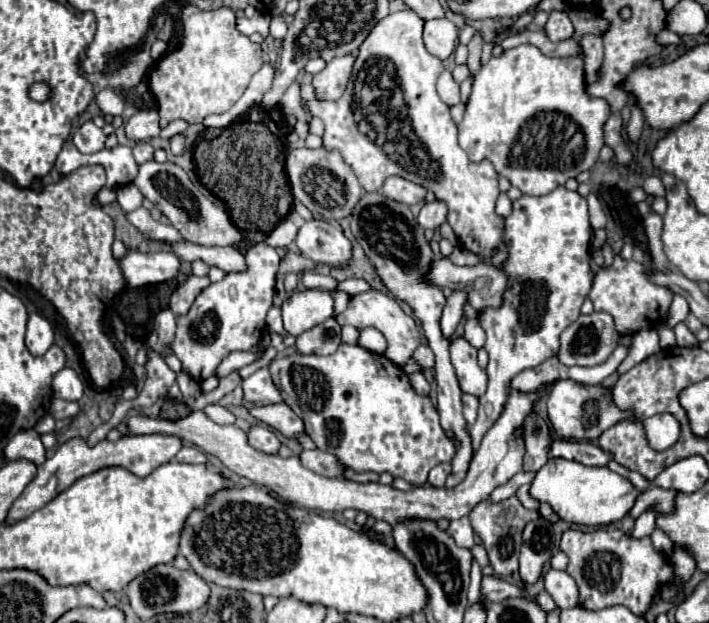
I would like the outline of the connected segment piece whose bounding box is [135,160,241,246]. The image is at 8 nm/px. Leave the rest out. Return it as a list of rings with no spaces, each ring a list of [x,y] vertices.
[[[155,160],[145,162],[139,166],[135,186],[141,190],[145,198],[149,198],[155,204],[155,208],[159,208],[169,218],[169,222],[179,230],[183,240],[189,240],[201,246],[235,246],[241,240],[241,232],[231,222],[227,208],[203,196],[181,166],[171,162],[159,164]]]

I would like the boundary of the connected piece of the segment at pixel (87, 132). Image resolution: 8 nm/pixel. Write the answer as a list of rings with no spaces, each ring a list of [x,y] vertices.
[[[85,122],[75,134],[73,142],[79,152],[83,154],[93,154],[99,152],[105,146],[105,134],[101,128],[97,128],[93,122]]]

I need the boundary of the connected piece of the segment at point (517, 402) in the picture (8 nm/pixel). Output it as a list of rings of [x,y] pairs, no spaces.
[[[543,384],[541,388],[533,392],[519,392],[511,390],[505,410],[501,418],[489,428],[489,432],[483,436],[481,448],[475,452],[467,478],[443,492],[443,488],[433,488],[433,486],[417,486],[409,492],[395,490],[391,486],[383,486],[379,482],[367,482],[367,484],[357,484],[345,478],[327,478],[321,474],[315,474],[313,470],[307,470],[299,456],[291,458],[281,458],[277,454],[265,454],[249,446],[247,434],[239,430],[237,426],[219,426],[213,420],[207,418],[205,412],[191,412],[187,418],[181,420],[155,420],[149,416],[133,416],[129,420],[129,430],[131,434],[167,434],[167,436],[177,436],[185,442],[191,442],[199,446],[203,452],[217,456],[229,470],[233,470],[239,476],[249,478],[257,486],[267,486],[269,490],[277,492],[283,500],[299,504],[309,510],[325,510],[325,512],[335,512],[335,510],[347,510],[347,508],[357,508],[373,516],[375,520],[385,520],[389,524],[395,524],[397,520],[407,520],[407,518],[423,518],[423,520],[439,520],[439,518],[463,518],[467,516],[479,502],[487,500],[489,494],[497,488],[509,482],[519,470],[523,470],[523,438],[515,436],[515,430],[523,426],[523,420],[527,414],[533,412],[533,406],[537,400],[545,394],[547,386]]]

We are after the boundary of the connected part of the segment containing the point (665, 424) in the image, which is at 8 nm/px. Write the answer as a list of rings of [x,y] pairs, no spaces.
[[[671,414],[651,416],[643,424],[645,424],[645,430],[647,430],[649,444],[655,450],[667,450],[679,438],[679,422]]]

